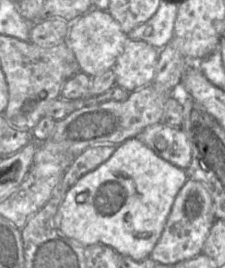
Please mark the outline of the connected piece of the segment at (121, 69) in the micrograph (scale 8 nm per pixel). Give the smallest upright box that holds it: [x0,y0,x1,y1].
[113,39,159,92]

